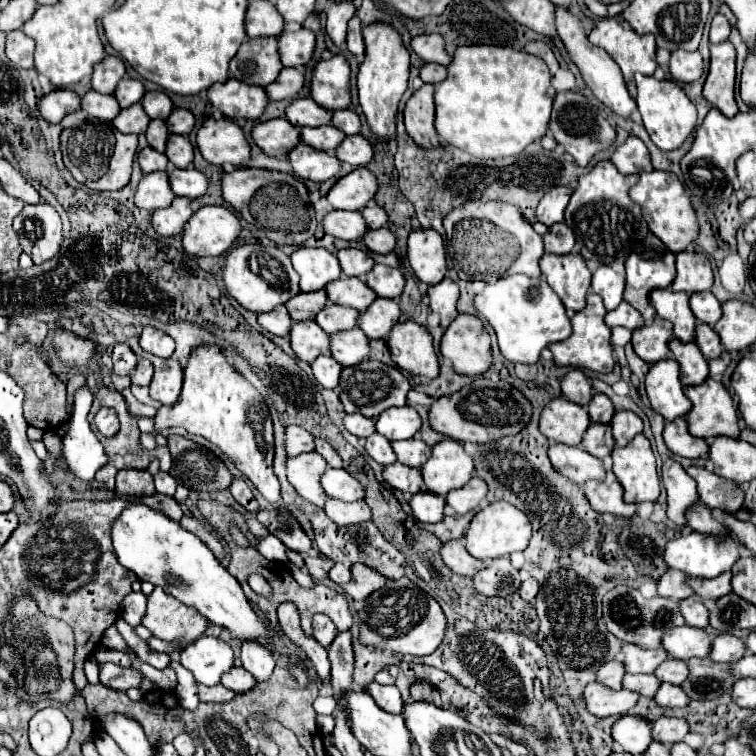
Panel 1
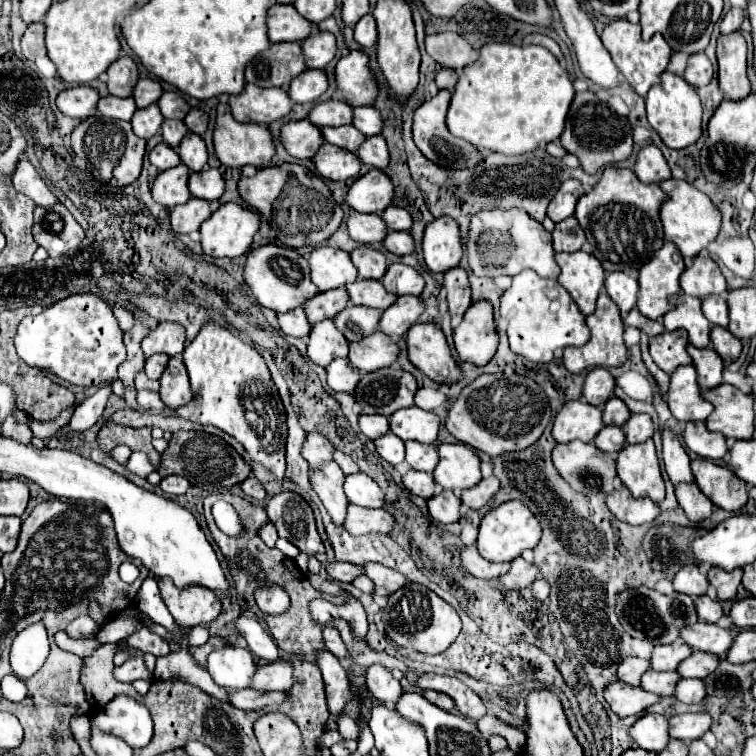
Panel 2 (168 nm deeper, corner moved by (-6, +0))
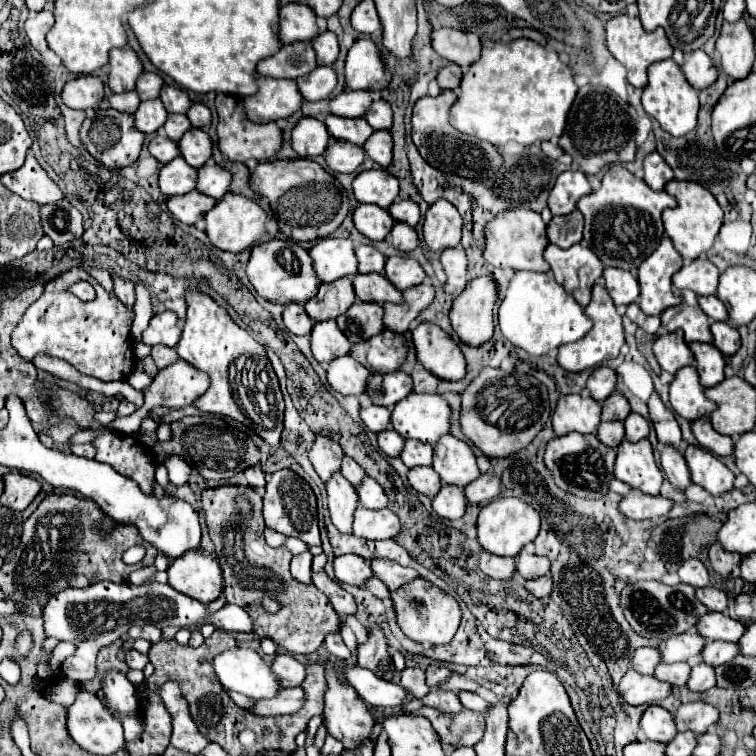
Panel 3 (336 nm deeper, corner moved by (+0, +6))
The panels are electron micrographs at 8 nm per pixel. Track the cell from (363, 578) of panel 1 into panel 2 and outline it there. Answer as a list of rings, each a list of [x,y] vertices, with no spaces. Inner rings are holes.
[[[368,563],[364,565],[364,575],[372,579],[374,583],[374,595],[388,597],[396,589],[400,589],[406,583],[406,577],[398,571],[392,571],[380,563]]]

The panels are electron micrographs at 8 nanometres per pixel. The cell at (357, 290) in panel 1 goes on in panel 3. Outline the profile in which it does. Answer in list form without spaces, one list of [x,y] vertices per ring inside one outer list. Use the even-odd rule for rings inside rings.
[[[366,273],[358,275],[354,281],[354,291],[360,301],[372,301],[372,303],[402,303],[402,293],[380,273]]]

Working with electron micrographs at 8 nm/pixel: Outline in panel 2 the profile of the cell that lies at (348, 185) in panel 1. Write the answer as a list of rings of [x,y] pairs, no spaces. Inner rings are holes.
[[[370,169],[358,177],[346,193],[346,203],[358,213],[382,213],[392,203],[394,185],[378,169]]]

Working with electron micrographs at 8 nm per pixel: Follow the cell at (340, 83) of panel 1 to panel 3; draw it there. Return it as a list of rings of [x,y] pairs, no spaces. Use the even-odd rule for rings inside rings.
[[[358,39],[346,55],[346,85],[350,89],[380,91],[392,79],[372,39]]]

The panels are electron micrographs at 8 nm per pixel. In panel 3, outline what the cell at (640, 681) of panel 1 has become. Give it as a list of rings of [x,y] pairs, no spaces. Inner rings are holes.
[[[660,663],[656,667],[654,677],[662,679],[662,681],[668,681],[668,683],[674,683],[674,687],[682,687],[682,685],[686,685],[686,681],[690,677],[690,671],[692,671],[690,663],[672,663],[672,665]]]

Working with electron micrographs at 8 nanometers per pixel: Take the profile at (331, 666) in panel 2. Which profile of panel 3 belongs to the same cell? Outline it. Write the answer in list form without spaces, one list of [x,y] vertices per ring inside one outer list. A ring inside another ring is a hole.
[[[326,667],[326,727],[332,737],[342,741],[344,749],[358,749],[364,739],[370,737],[374,727],[374,717],[368,711],[366,703],[358,699],[356,691],[350,685],[342,685],[342,679],[336,677],[332,667]]]

